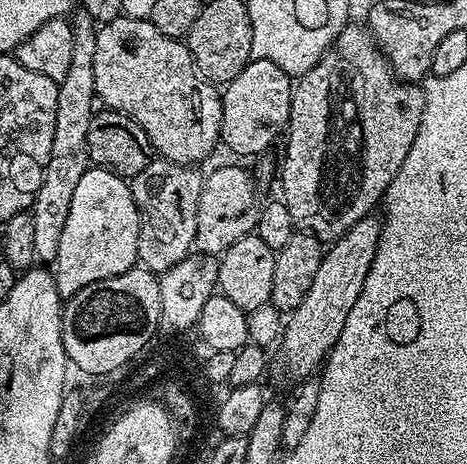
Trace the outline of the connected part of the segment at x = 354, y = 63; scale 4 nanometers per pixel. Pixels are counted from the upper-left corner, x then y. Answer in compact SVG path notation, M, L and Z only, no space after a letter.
M354 23L346 24L345 28L339 31L339 35L333 41L333 45L331 48L327 50L327 52L321 56L319 59L319 63L315 63L315 67L311 67L311 71L307 71L301 77L296 78L295 84L293 86L293 98L291 99L291 111L289 112L289 123L287 126L287 132L283 137L283 145L285 141L285 158L281 161L281 193L280 196L283 198L285 206L287 207L287 211L291 211L291 219L293 220L294 226L302 233L309 233L312 237L317 237L322 241L322 243L332 243L338 241L344 233L350 229L351 227L355 227L355 223L359 223L359 219L363 219L364 217L370 216L374 212L373 209L378 208L379 202L384 198L385 192L387 191L387 187L393 182L395 179L395 175L399 171L399 167L403 167L403 159L407 159L407 151L411 151L411 143L415 143L415 134L419 131L419 123L423 119L423 107L425 106L425 91L424 88L420 84L410 83L408 81L401 80L400 77L397 76L393 71L392 65L389 64L387 58L385 58L385 54L381 52L377 47L376 41L373 40L373 34L369 32L368 28L364 24L361 25L353 25Z

